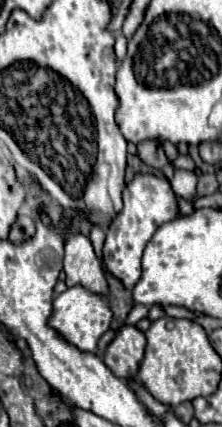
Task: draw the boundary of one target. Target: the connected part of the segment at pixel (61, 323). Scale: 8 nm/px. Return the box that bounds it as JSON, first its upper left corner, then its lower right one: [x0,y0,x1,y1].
[48,285,112,353]

